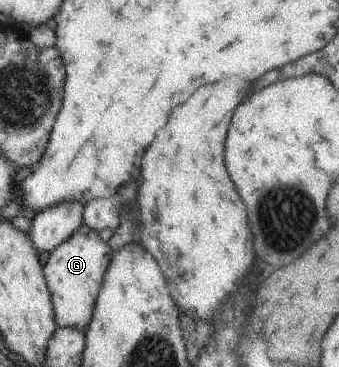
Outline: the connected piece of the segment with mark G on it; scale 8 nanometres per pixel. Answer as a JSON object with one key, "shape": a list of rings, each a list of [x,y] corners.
{"shape":[[[82,224],[50,254],[42,273],[50,294],[57,328],[75,327],[84,330],[91,320],[95,297],[101,287],[112,250],[94,230]]]}

